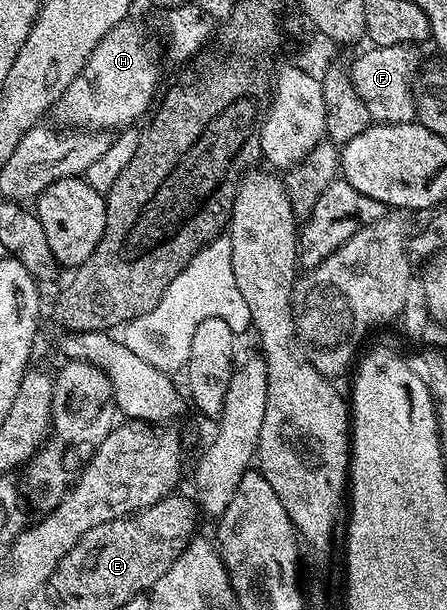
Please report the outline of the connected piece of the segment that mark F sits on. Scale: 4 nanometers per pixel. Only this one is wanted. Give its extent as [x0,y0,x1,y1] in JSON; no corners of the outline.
[348,44,417,124]

